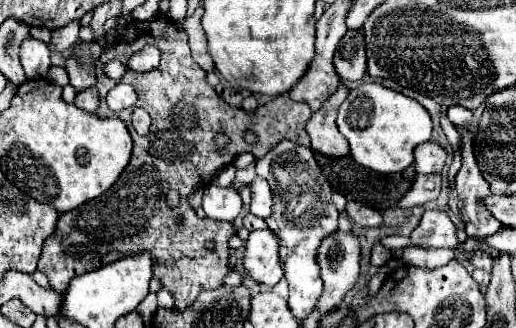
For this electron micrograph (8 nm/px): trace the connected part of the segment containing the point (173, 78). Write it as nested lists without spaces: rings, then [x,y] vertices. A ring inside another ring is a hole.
[[[161,16],[147,22],[129,22],[127,28],[121,32],[121,38],[117,40],[115,48],[101,54],[97,62],[101,66],[109,60],[119,60],[127,64],[129,58],[139,52],[145,44],[159,46],[161,64],[151,72],[133,72],[127,68],[127,74],[121,82],[131,84],[137,90],[137,106],[145,108],[153,120],[151,132],[147,136],[139,136],[133,130],[131,120],[125,120],[133,136],[131,162],[123,170],[113,190],[59,216],[57,230],[51,238],[47,238],[37,268],[47,274],[53,290],[65,292],[67,284],[75,276],[97,270],[105,264],[137,254],[141,250],[149,250],[155,264],[155,276],[161,278],[163,288],[173,292],[175,308],[183,310],[193,304],[193,300],[203,290],[219,288],[223,284],[223,278],[229,272],[227,242],[235,234],[233,224],[229,222],[199,218],[189,206],[187,196],[195,188],[209,184],[217,170],[233,162],[233,158],[241,152],[251,152],[261,158],[281,140],[291,140],[295,144],[309,146],[305,124],[307,118],[311,118],[311,108],[307,108],[307,104],[293,104],[287,94],[281,94],[269,100],[265,106],[259,106],[257,114],[253,116],[249,116],[243,108],[231,108],[207,84],[203,68],[199,68],[191,58],[185,30]],[[245,130],[257,136],[255,144],[245,142]],[[219,132],[231,132],[231,144],[227,144],[225,148],[219,148],[215,144],[215,136]],[[169,188],[175,188],[181,194],[179,208],[167,206],[165,192]],[[119,190],[125,190],[129,194],[119,194]],[[111,200],[117,200],[115,216],[107,214],[107,202],[111,204]],[[207,240],[213,240],[217,244],[215,250],[209,252],[205,248]]]

